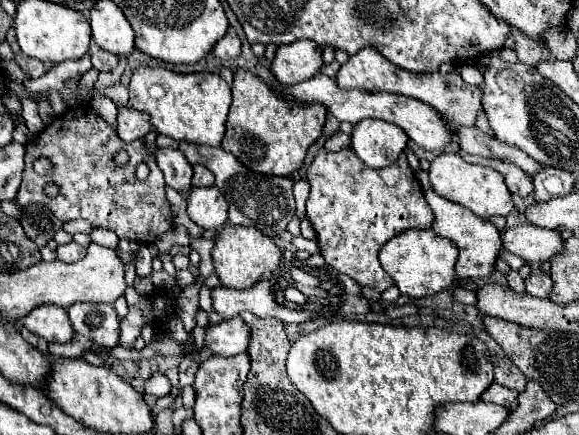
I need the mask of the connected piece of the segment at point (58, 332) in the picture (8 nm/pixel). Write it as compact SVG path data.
M39 305L29 315L17 319L17 325L27 327L47 343L67 343L73 337L67 311L57 305Z

